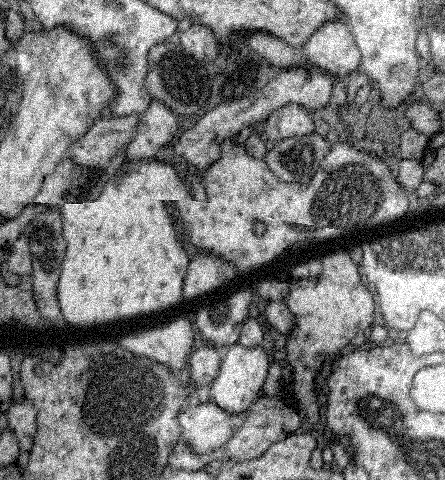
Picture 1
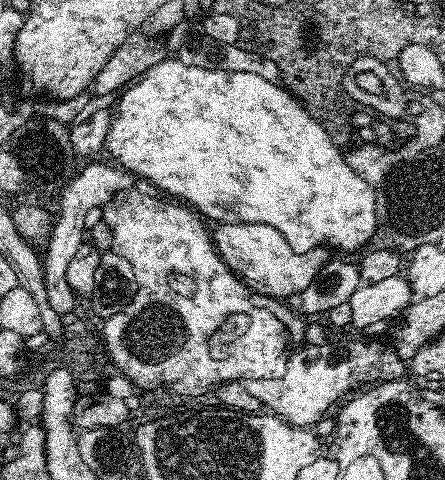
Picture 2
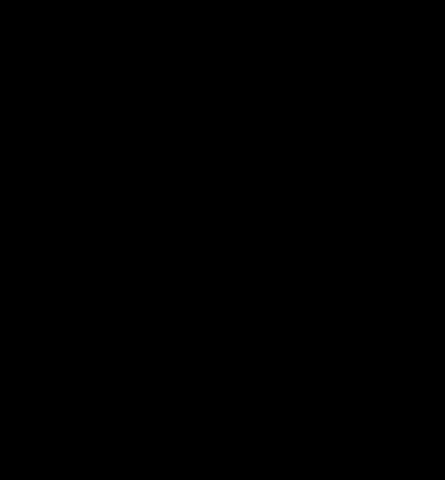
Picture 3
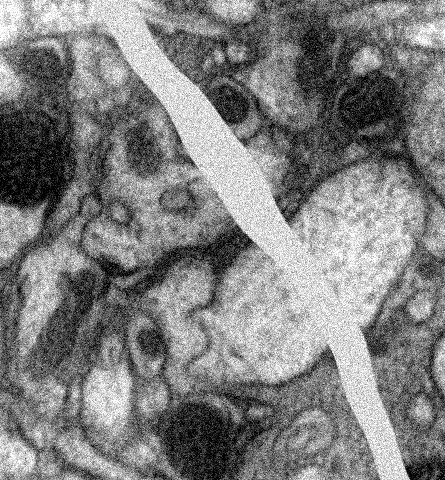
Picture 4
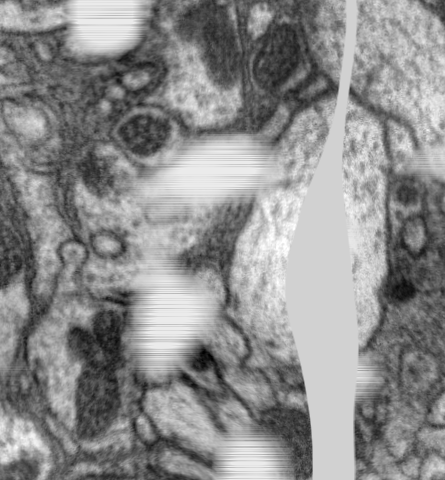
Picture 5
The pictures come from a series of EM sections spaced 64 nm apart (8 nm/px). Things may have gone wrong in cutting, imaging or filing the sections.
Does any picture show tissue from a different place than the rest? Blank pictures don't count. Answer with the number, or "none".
none

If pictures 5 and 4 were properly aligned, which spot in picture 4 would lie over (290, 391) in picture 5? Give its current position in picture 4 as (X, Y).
(221, 398)

